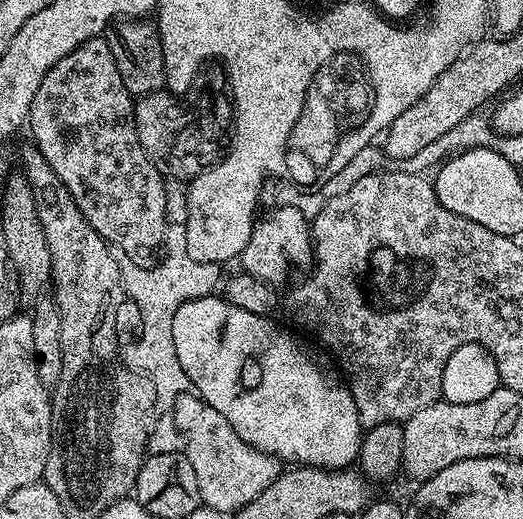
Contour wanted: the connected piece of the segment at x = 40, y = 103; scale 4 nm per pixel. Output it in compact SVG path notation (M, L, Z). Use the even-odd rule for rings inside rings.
M103 36L91 37L86 43L82 43L74 51L70 51L70 55L66 55L66 59L54 63L54 67L50 67L46 79L42 79L42 87L38 87L38 95L34 95L34 103L30 107L26 125L29 130L32 128L32 137L36 140L35 148L46 159L48 166L56 172L57 179L70 191L70 195L74 199L78 211L82 211L86 223L90 223L90 227L94 227L94 231L98 231L100 238L107 241L109 246L115 247L121 254L132 257L136 262L143 262L146 259L144 257L150 256L155 249L159 250L164 244L166 232L164 220L168 217L168 189L164 186L166 178L147 157L146 151L138 139L134 98L129 93L126 83L122 83L122 75L118 75L118 63L112 54L111 44L104 40Z

